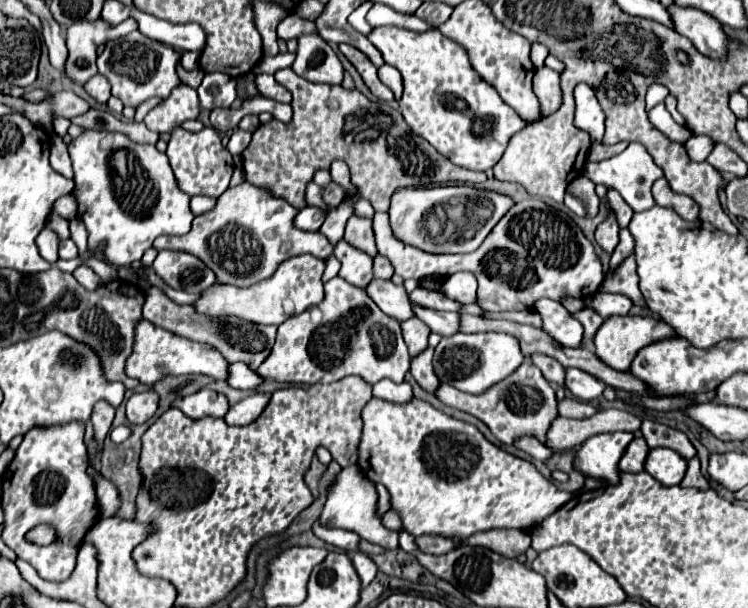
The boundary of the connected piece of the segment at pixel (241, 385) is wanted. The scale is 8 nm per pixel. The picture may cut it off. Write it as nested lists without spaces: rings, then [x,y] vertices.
[[[237,362],[229,366],[229,384],[239,390],[257,390],[263,384],[263,378],[249,366]]]

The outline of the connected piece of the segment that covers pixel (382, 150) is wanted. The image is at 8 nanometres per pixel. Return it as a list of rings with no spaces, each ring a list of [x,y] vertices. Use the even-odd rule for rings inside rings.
[[[283,68],[275,72],[275,80],[289,88],[293,94],[293,120],[289,124],[281,124],[279,120],[271,120],[267,124],[261,124],[253,132],[253,140],[247,152],[243,152],[243,168],[247,168],[247,182],[251,182],[257,188],[263,188],[271,192],[273,196],[281,196],[289,204],[293,204],[297,210],[305,208],[305,190],[307,184],[313,180],[317,170],[329,170],[331,162],[343,160],[349,166],[351,182],[359,188],[361,198],[369,200],[375,212],[385,212],[389,206],[389,196],[397,188],[409,188],[409,186],[431,186],[431,184],[449,184],[449,182],[461,182],[461,184],[481,184],[487,180],[483,172],[465,170],[461,166],[455,166],[453,162],[445,160],[427,140],[421,140],[421,136],[413,136],[409,132],[409,126],[405,124],[399,110],[391,108],[387,102],[381,100],[369,100],[359,90],[347,90],[343,86],[329,86],[329,84],[313,84],[305,78],[297,76],[291,68]],[[329,102],[337,102],[337,106],[329,106]]]

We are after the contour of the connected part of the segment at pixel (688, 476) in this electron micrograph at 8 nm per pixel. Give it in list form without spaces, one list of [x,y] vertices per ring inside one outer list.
[[[697,456],[693,460],[689,460],[689,468],[685,472],[685,478],[681,480],[681,486],[685,486],[685,488],[693,486],[697,490],[707,490],[709,488],[709,482],[699,472],[699,458]]]

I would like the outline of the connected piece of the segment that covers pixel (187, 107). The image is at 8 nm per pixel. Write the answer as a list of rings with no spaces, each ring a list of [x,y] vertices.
[[[181,84],[173,88],[171,96],[167,96],[153,110],[149,110],[143,122],[149,130],[163,134],[163,132],[171,132],[185,120],[197,120],[199,110],[201,104],[199,104],[197,90],[187,84]]]

